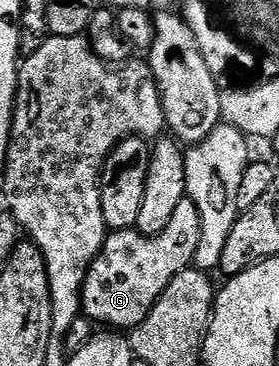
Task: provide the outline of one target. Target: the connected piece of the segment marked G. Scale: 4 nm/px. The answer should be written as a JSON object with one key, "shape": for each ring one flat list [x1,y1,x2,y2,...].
{"shape":[[189,198,183,199,181,205,173,212,169,225,161,229,156,235,143,235,134,229,130,231,111,231,106,241,101,245,93,265,83,282,83,294,81,296,81,311,86,318,96,325,102,325,107,329,133,329,149,317,153,305,165,293,169,281,177,277,177,273,188,270,195,262,197,244,201,242,201,213,197,213,197,205]]}

